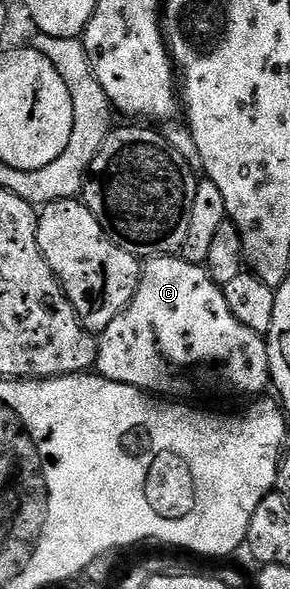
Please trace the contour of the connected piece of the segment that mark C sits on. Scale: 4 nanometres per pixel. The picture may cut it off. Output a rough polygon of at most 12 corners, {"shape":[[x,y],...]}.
{"shape":[[149,257],[99,376],[183,399],[259,393],[264,334],[203,265]]}

